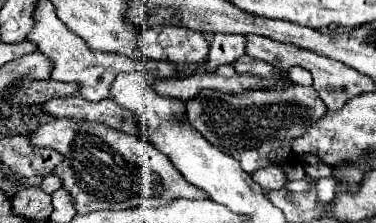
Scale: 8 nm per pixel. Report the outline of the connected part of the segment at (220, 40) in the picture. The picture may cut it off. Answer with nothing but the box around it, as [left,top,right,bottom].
[195,34,247,72]

